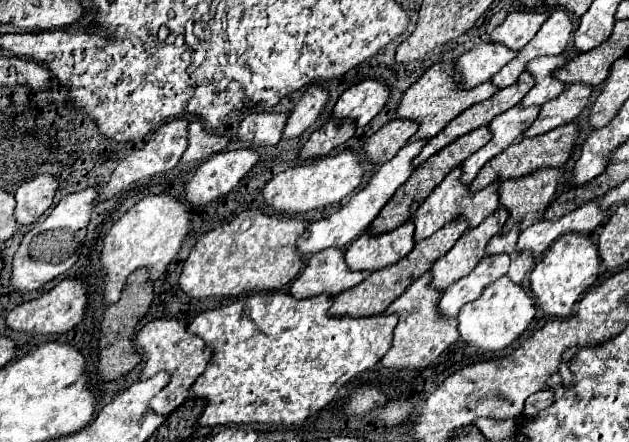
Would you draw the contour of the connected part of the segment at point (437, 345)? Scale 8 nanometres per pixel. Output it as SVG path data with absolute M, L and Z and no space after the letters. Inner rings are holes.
M431 273L421 275L401 297L397 297L387 307L387 313L397 313L399 315L399 323L393 331L391 349L379 361L381 367L387 367L387 369L423 369L433 359L437 359L459 337L455 319L449 321L449 319L439 317L437 301L439 301L441 293L435 291L433 287L429 287L429 277L431 277Z

